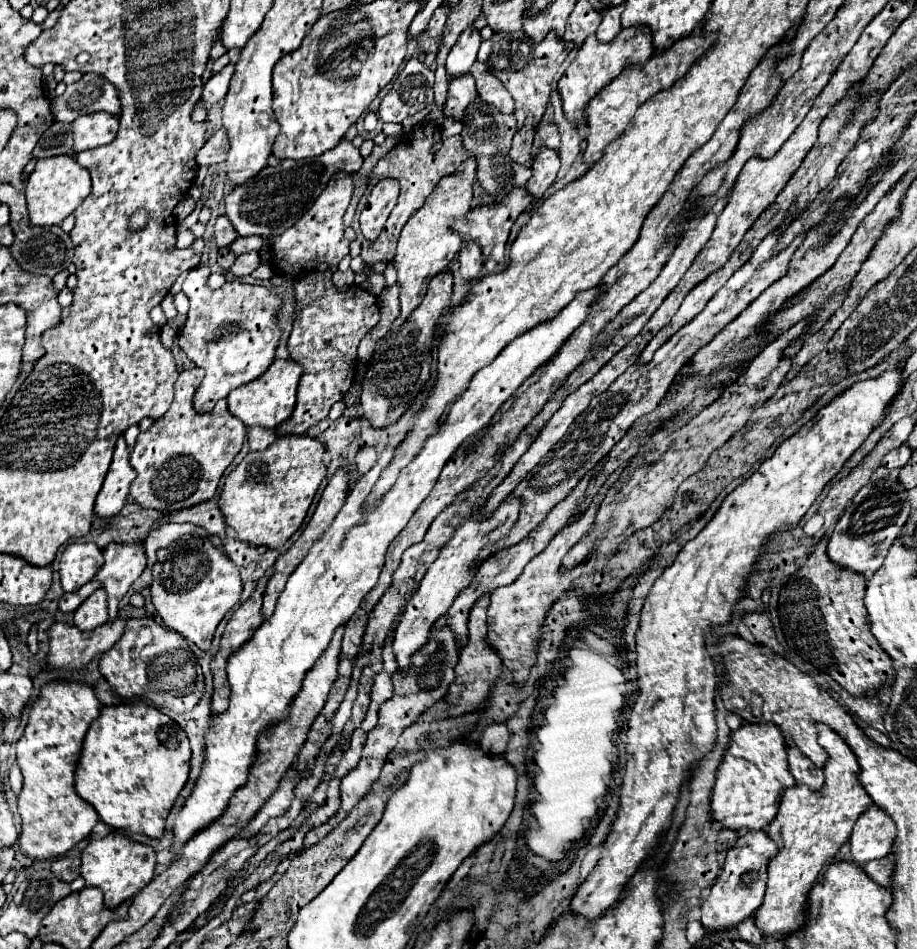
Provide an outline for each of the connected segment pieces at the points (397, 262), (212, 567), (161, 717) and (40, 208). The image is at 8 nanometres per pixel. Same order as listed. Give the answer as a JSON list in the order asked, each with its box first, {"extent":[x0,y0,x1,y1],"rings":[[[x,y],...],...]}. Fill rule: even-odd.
[{"extent":[390,156,476,332],"rings":[[[470,156],[466,162],[462,162],[458,166],[458,170],[454,174],[444,176],[438,182],[438,186],[428,196],[424,206],[418,212],[414,212],[414,216],[410,216],[410,220],[402,228],[400,238],[398,238],[396,256],[392,260],[392,264],[394,264],[396,272],[398,272],[398,286],[402,288],[402,292],[400,292],[400,308],[402,308],[402,312],[394,320],[390,330],[396,332],[406,322],[406,318],[422,302],[422,296],[426,294],[426,288],[428,288],[428,282],[432,280],[432,276],[436,276],[438,272],[446,270],[448,264],[458,254],[458,250],[462,246],[462,240],[460,240],[460,236],[456,232],[450,230],[450,222],[456,220],[456,218],[462,218],[470,210],[474,178],[476,178],[476,162]]]},{"extent":[150,536,242,650],"rings":[[[188,536],[158,550],[158,562],[152,568],[150,590],[152,604],[164,626],[182,634],[200,650],[208,650],[220,620],[240,602],[242,582],[238,568],[226,554],[214,548],[208,538]]]},{"extent":[76,702,190,838],"rings":[[[144,702],[106,706],[100,718],[94,720],[88,728],[76,768],[76,792],[82,800],[96,808],[104,824],[124,832],[138,832],[150,838],[160,838],[164,834],[168,812],[188,780],[188,770],[190,744],[184,730],[172,718]]]},{"extent":[26,156,90,226],"rings":[[[52,156],[36,162],[34,172],[28,176],[26,204],[28,216],[34,226],[54,226],[60,224],[68,214],[76,210],[78,204],[90,194],[90,174],[70,156]]]}]

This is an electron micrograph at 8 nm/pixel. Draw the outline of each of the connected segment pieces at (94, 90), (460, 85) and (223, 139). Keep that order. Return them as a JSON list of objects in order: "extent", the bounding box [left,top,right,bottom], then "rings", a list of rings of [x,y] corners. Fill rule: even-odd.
[{"extent":[54,74,120,122],"rings":[[[84,74],[66,88],[62,98],[54,100],[54,116],[62,122],[72,122],[78,114],[92,112],[120,112],[116,88],[98,74]]]},{"extent":[444,74,478,118],"rings":[[[470,74],[458,76],[450,80],[448,88],[448,98],[444,104],[444,116],[446,118],[462,118],[466,108],[478,98],[474,78]]]},{"extent":[196,128,228,166],"rings":[[[220,128],[216,134],[212,134],[208,138],[208,142],[198,150],[198,156],[196,156],[196,162],[198,166],[210,166],[210,164],[222,164],[226,160],[226,154],[228,154],[228,136],[226,136],[226,130]]]}]

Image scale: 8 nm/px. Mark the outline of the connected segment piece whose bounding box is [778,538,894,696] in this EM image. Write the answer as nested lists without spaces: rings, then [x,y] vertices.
[[[822,538],[810,552],[804,566],[800,566],[782,586],[778,600],[778,618],[788,648],[810,662],[816,670],[832,676],[850,696],[872,696],[882,692],[890,684],[888,672],[894,672],[894,662],[890,660],[890,656],[886,656],[886,652],[882,652],[882,648],[878,648],[878,640],[874,640],[870,632],[870,622],[864,608],[864,588],[864,576],[852,574],[830,562],[830,558],[826,556],[826,538]]]

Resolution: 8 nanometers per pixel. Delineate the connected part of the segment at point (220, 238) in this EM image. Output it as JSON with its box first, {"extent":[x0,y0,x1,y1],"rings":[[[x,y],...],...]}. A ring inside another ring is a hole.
{"extent":[214,216,238,246],"rings":[[[218,216],[214,224],[214,240],[218,246],[228,246],[238,238],[238,232],[232,228],[230,220],[226,216]]]}

